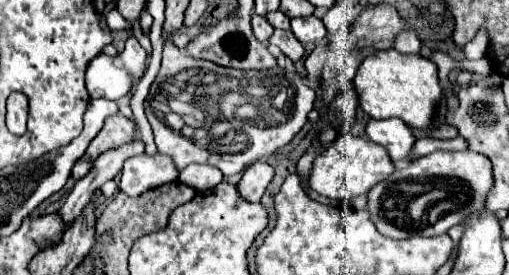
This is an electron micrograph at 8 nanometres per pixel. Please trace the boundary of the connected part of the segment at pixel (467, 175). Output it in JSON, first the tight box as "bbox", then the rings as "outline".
{"bbox":[366,151,492,239],"outline":[[[434,151],[412,161],[406,169],[396,169],[388,179],[368,191],[366,211],[384,237],[408,239],[412,235],[434,237],[458,225],[468,213],[484,205],[484,195],[492,187],[492,165],[484,155],[472,151]]]}

